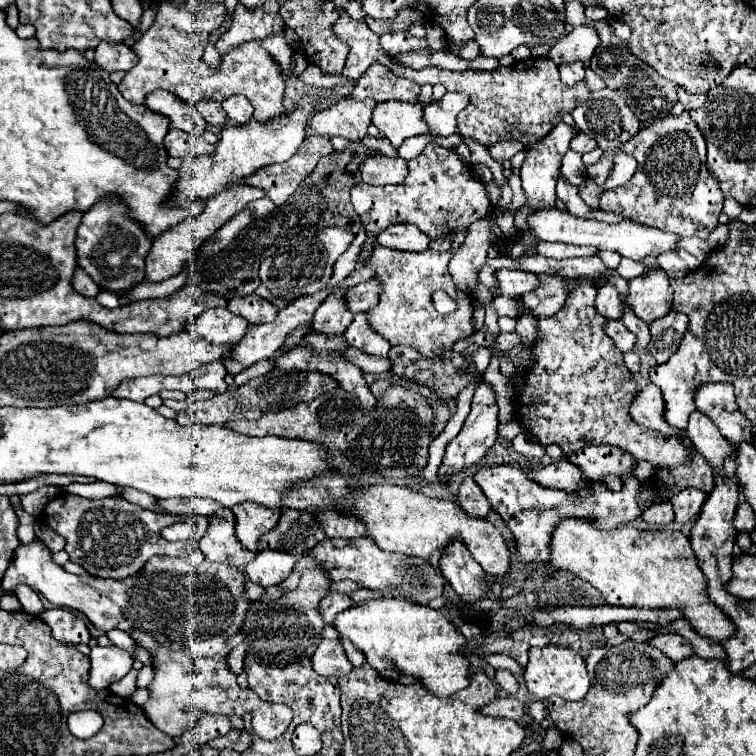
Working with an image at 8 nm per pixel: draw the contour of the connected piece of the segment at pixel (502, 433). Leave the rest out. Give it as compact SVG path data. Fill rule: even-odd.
M514 420L511 423L506 424L499 424L498 427L498 435L499 437L512 441L518 434L524 432L523 424L518 421Z

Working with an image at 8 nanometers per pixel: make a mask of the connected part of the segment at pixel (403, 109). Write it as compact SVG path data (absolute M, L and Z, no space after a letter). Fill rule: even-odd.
M383 101L373 111L373 123L383 131L393 147L399 147L407 137L427 133L423 123L423 105L419 101Z

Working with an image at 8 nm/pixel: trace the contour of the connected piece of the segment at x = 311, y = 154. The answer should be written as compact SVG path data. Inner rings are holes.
M309 135L289 161L263 167L255 175L251 175L247 183L265 191L265 197L269 197L273 203L285 201L289 199L289 195L293 195L305 175L315 169L315 163L329 153L333 153L329 139L321 135Z

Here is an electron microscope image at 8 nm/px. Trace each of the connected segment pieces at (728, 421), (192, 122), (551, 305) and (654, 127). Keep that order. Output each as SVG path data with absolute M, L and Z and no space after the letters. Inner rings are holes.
M703 383L697 387L695 391L695 405L701 413L705 413L721 431L721 435L733 443L733 447L737 449L741 443L751 443L753 435L751 435L751 427L753 423L749 423L747 415L741 415L735 399L733 399L733 385L731 383Z
M157 89L149 93L145 97L145 107L153 113L167 117L169 129L183 129L191 135L201 135L205 131L205 119L201 119L201 113L169 91Z
M539 273L537 279L539 279L539 287L533 289L531 293L521 295L521 303L531 317L549 317L563 307L567 299L565 287L569 279L549 273Z
M689 113L667 115L643 127L633 139L621 145L621 151L637 159L637 173L625 185L611 191L605 189L599 197L599 209L681 237L695 235L707 239L719 223L725 197L717 179L705 167L705 139Z

